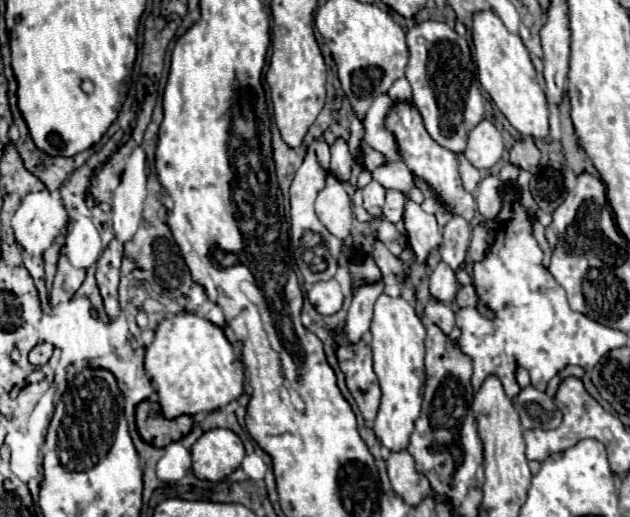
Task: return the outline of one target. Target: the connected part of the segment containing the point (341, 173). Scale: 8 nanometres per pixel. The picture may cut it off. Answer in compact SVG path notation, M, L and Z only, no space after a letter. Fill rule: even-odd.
M340 137L330 145L330 173L338 181L348 181L350 179L350 169L352 169L352 153L348 149L348 143Z

